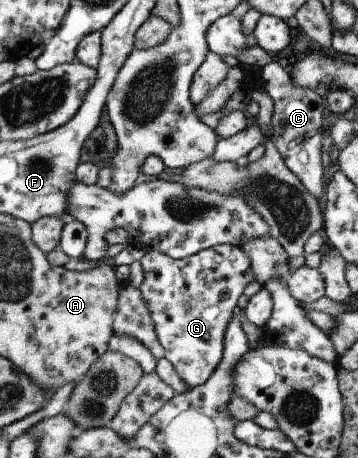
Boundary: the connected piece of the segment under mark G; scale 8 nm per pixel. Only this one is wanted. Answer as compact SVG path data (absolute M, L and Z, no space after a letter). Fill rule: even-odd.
M222 244L184 259L174 259L163 252L150 250L141 262L146 272L146 280L140 289L156 324L160 343L166 350L166 357L191 389L204 385L222 364L226 350L226 332L238 310L237 302L243 296L245 286L254 280L251 259L241 247Z

